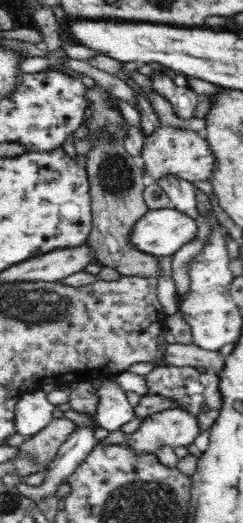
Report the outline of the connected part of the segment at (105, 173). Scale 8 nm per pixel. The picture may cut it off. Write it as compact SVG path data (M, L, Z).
M95 82L91 87L85 87L84 94L86 94L86 109L90 109L90 117L84 114L84 124L86 127L86 135L84 139L90 142L90 149L84 155L84 167L86 174L88 174L89 194L91 199L91 212L92 212L92 231L86 241L91 253L93 254L93 263L99 264L108 269L116 269L116 272L123 277L126 276L140 276L140 277L153 277L159 275L159 260L152 255L141 253L134 247L131 247L128 242L128 235L133 225L142 217L149 209L142 198L144 188L146 186L146 177L142 175L142 163L138 158L132 156L124 146L124 139L127 137L129 123L123 118L119 105L115 103L116 97L110 92L104 90L102 84Z

